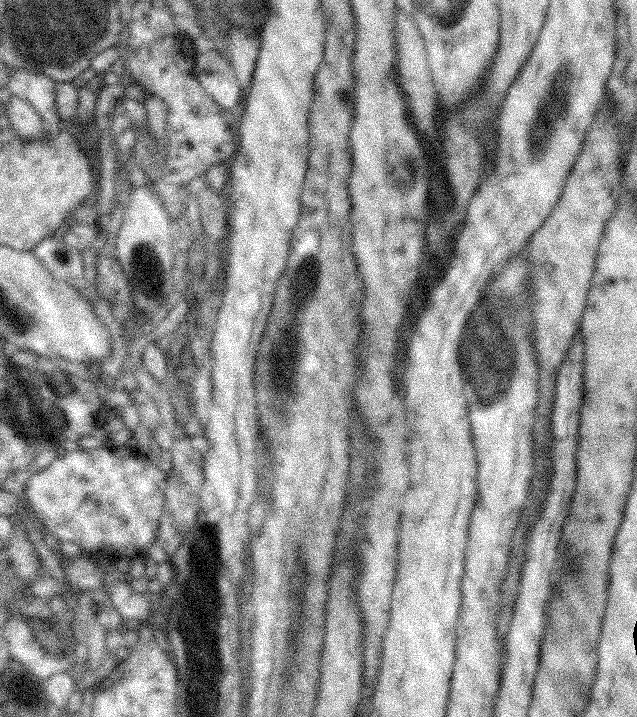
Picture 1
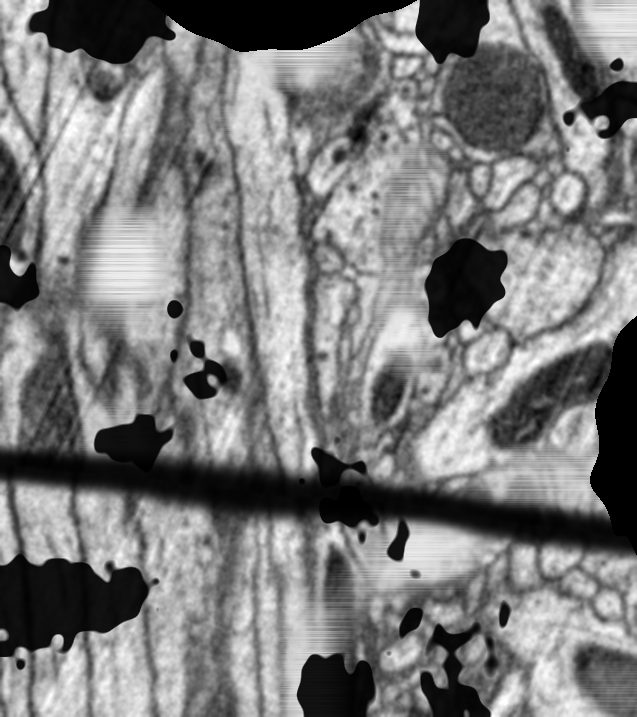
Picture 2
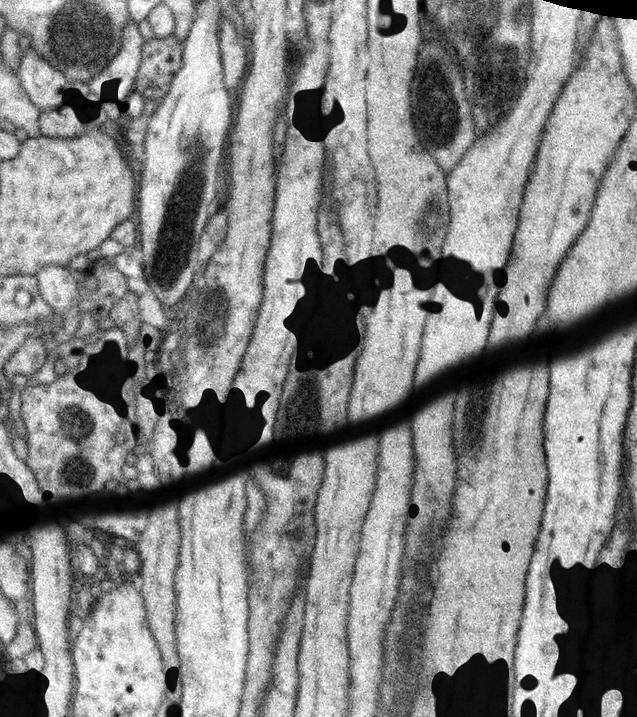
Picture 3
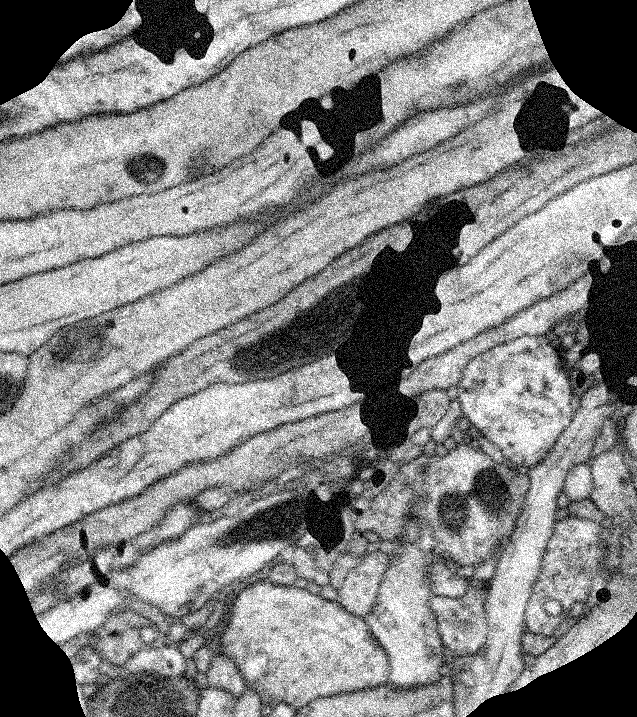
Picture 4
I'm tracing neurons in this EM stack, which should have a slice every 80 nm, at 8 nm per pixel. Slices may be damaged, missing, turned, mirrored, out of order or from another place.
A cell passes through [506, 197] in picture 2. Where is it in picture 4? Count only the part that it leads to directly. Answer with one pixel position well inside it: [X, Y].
[216, 708]

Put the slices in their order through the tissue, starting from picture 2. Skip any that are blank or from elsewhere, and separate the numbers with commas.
2, 1, 4, 3

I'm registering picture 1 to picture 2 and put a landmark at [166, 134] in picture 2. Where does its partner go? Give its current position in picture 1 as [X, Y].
[382, 61]

